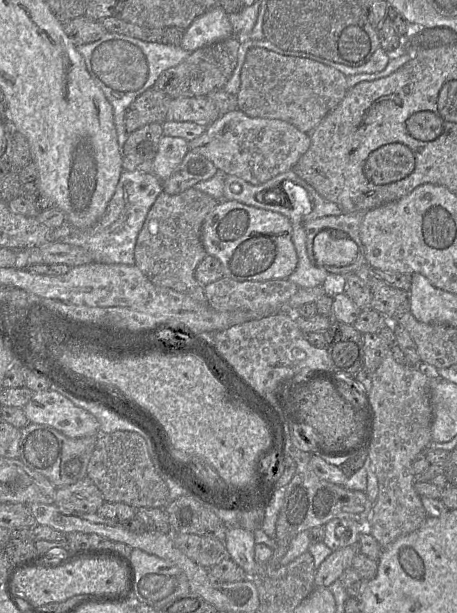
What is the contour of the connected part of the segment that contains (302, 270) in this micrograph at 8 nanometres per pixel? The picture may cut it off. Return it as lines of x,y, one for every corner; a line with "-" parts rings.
291,222
292,240
298,256
298,264
295,271
287,278
299,288
322,286
328,272
314,266
307,253
306,242
300,222

